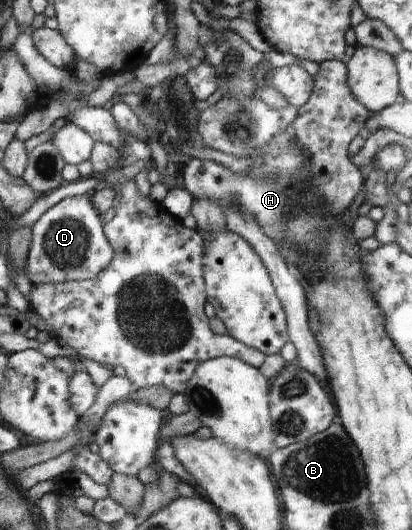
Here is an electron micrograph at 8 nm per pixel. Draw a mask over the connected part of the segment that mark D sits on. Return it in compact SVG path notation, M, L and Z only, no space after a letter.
M87 194L65 198L45 211L32 226L31 245L25 261L25 275L32 287L95 278L114 257L103 225L102 215L93 209Z

